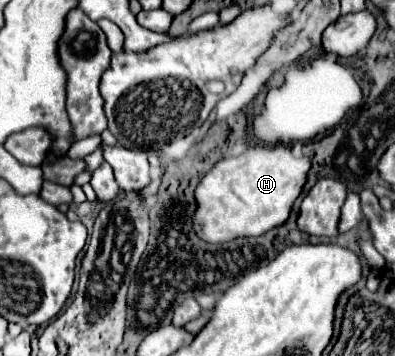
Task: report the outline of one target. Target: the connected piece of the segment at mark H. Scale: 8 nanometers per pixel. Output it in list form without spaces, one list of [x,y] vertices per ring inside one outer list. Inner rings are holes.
[[[257,146],[245,150],[241,156],[219,160],[195,188],[197,208],[193,212],[193,232],[203,242],[223,244],[243,236],[261,236],[281,226],[301,194],[309,168],[309,158],[285,146]]]

